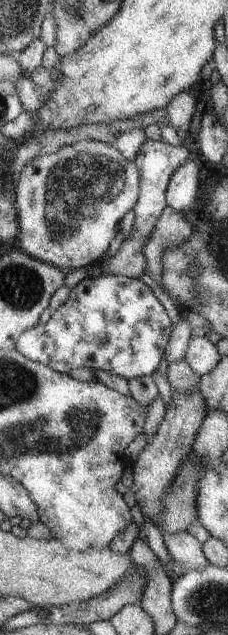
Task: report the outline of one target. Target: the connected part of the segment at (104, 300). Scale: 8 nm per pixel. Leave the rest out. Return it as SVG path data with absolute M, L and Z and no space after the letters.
M87 276L70 289L65 304L47 323L23 331L16 350L62 374L87 368L128 380L152 375L163 359L174 326L164 309L153 290L139 278Z

